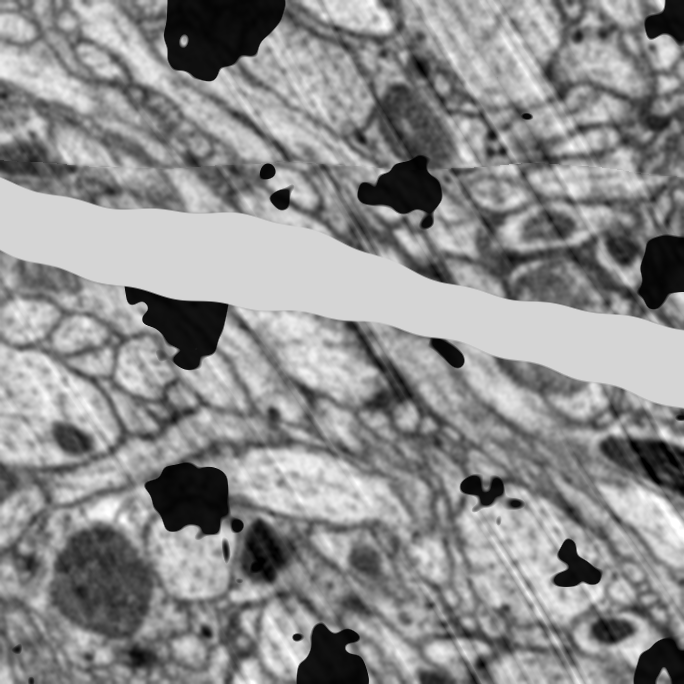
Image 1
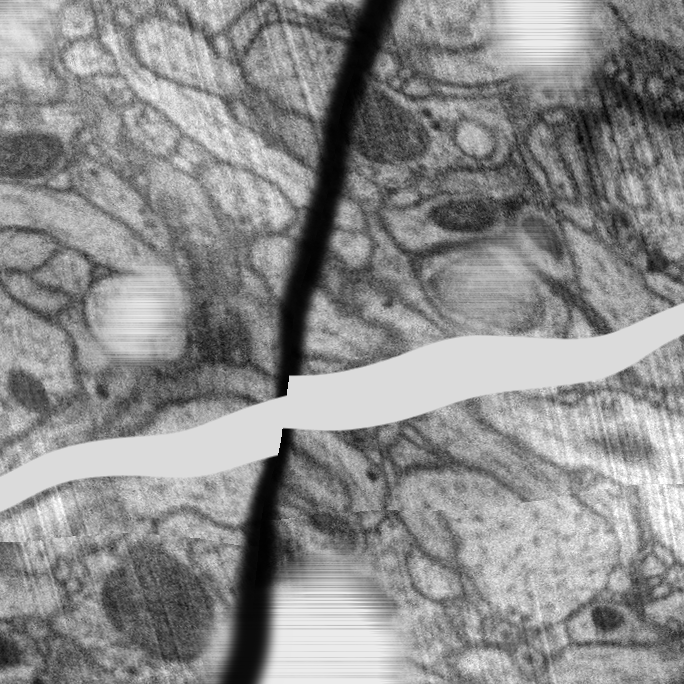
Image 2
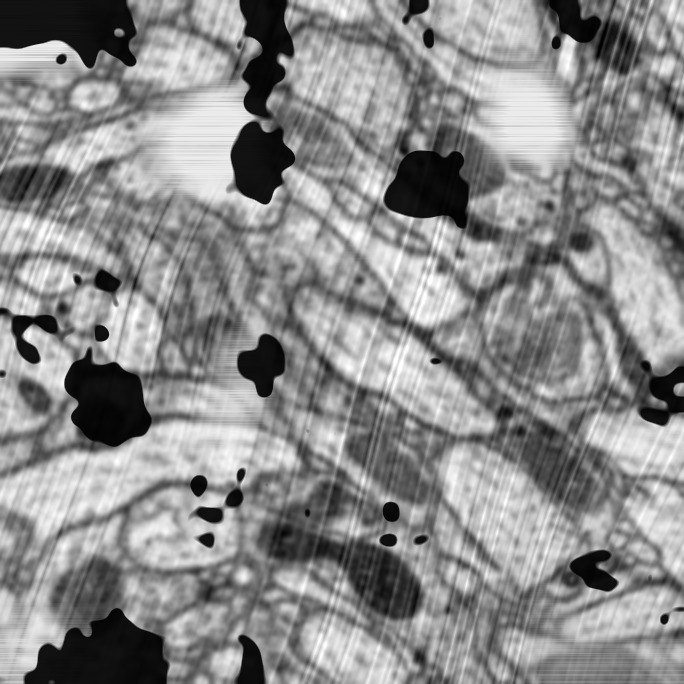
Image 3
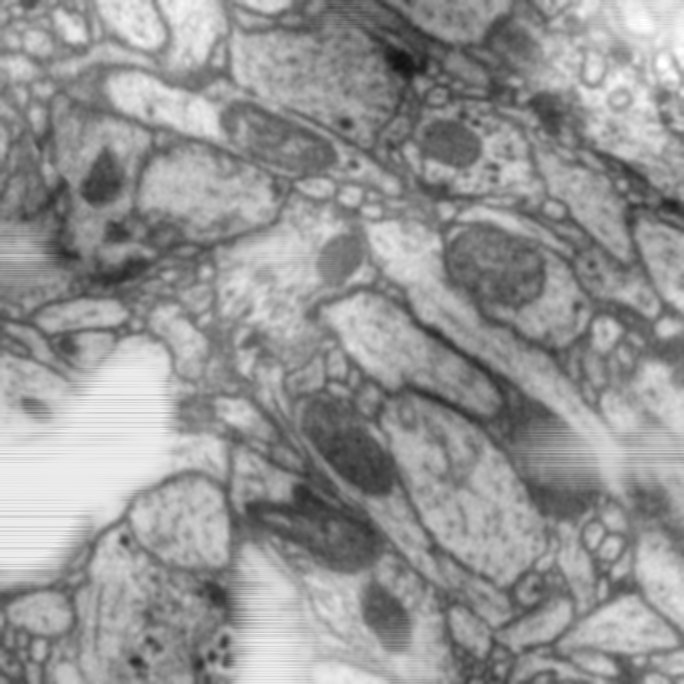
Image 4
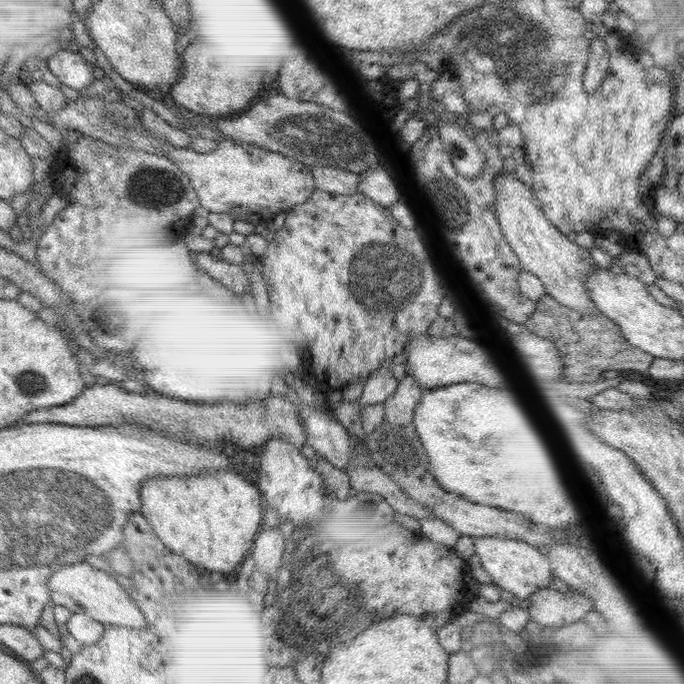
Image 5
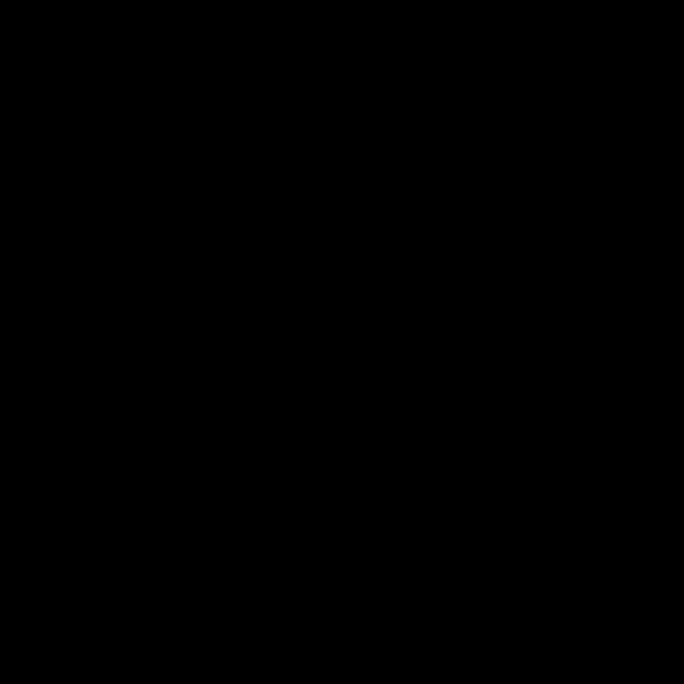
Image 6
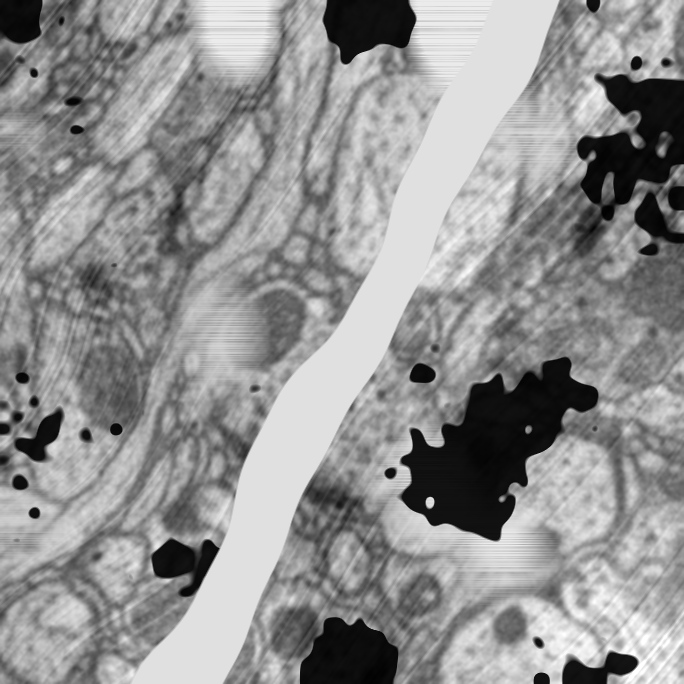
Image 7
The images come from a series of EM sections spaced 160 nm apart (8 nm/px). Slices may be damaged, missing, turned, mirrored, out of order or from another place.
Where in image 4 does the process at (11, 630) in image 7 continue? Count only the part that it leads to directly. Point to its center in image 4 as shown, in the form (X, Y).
(127, 10)

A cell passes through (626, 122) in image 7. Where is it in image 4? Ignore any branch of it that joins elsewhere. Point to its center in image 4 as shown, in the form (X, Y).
(551, 621)

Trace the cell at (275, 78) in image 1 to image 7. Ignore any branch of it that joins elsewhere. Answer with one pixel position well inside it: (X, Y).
(94, 391)

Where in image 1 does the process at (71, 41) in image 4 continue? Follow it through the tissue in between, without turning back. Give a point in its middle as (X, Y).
(104, 64)

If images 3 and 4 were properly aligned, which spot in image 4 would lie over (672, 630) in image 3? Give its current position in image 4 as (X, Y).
(629, 649)

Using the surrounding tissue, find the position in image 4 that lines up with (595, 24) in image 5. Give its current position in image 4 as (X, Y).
(591, 25)

